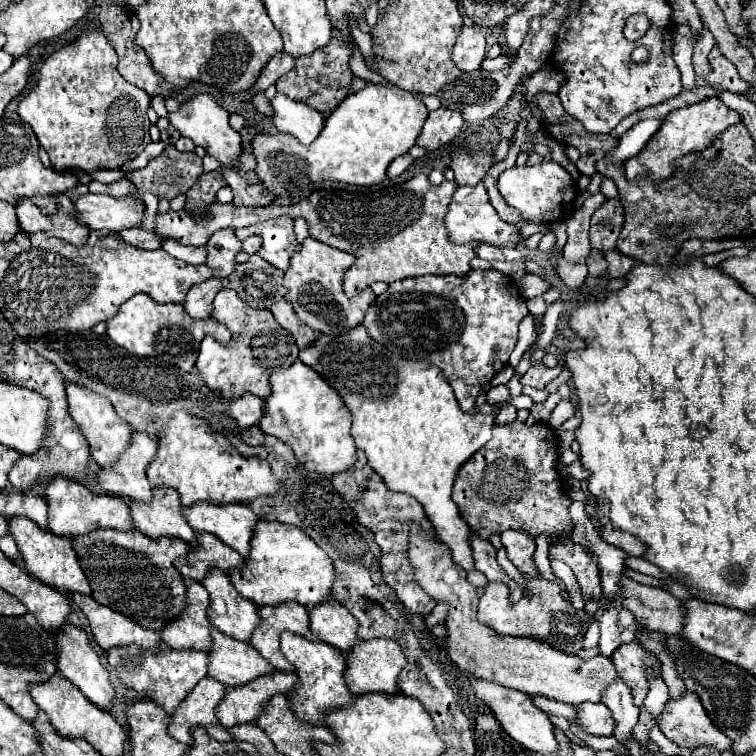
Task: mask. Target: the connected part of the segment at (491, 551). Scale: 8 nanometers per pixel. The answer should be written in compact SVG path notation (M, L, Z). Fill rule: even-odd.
M471 532L469 536L469 544L473 548L473 560L475 560L475 568L479 572L483 572L487 576L489 582L503 582L509 584L511 590L511 600L519 600L521 598L521 588L517 582L513 582L503 568L499 568L497 560L495 560L495 548L489 540L481 538L477 532Z

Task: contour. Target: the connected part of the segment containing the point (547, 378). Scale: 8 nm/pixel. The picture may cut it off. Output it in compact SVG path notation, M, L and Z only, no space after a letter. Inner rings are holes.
M535 362L531 364L531 368L527 370L527 374L521 378L521 384L529 384L535 388L545 388L549 382L553 382L559 374L563 372L563 366L555 366L549 368L543 362Z

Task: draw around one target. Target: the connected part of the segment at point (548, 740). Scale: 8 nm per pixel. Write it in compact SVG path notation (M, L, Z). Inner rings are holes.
M471 678L471 684L475 688L477 698L481 698L491 708L493 714L497 714L497 720L501 720L501 726L513 740L517 740L519 744L523 744L527 750L531 750L535 754L539 754L539 752L555 754L557 752L557 740L553 734L551 720L547 718L545 712L541 712L533 704L533 700L527 694L521 694L517 690L511 690L511 688L505 688L499 684L491 684L485 680L477 680L477 678Z

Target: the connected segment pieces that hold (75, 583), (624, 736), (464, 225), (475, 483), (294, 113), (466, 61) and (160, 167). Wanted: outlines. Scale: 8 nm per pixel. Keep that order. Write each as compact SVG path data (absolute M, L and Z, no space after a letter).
M21 516L17 520L9 520L9 526L11 526L11 534L17 542L17 548L23 554L25 568L31 576L35 576L37 580L41 580L41 582L45 582L47 586L53 586L53 588L61 588L61 590L67 590L67 592L79 592L79 594L91 596L89 580L87 580L83 568L79 566L77 552L75 552L69 538L53 536L51 532L37 528L37 524L33 524L33 520L25 520Z
M619 680L617 684L611 684L605 690L605 698L603 704L613 712L613 720L615 720L615 732L613 736L617 738L617 742L627 748L627 740L633 738L633 728L639 720L639 708L633 702L633 694L627 688L627 684L623 680Z
M479 182L477 186L457 186L453 200L449 204L449 212L445 216L445 226L449 228L451 240L457 244L479 240L493 246L517 246L519 242L519 228L503 222L497 216L497 212L489 204L489 196L483 188L483 182Z
M511 422L493 428L493 438L481 450L475 452L457 472L453 484L453 500L459 506L461 516L471 530L479 530L489 538L493 532L507 528L527 530L537 536L541 532L553 534L549 558L563 560L573 568L577 582L583 590L583 598L601 598L601 582L597 578L597 566L585 548L577 548L571 540L557 546L557 538L573 528L569 520L569 496L565 494L561 476L557 472L557 432L547 424L527 426L525 422Z
M277 92L271 100L273 106L273 124L277 130L285 130L293 136L297 136L303 144L311 144L317 138L317 132L321 132L321 124L325 116L311 106L289 98L283 92Z
M463 26L453 48L453 62L457 64L457 68L463 72L477 70L481 60L485 58L485 52L487 46L483 32L475 26Z
M167 146L165 152L149 162L139 172L131 172L125 178L139 190L149 190L157 198L173 200L185 194L203 170L203 162L195 152L179 152L175 146Z

